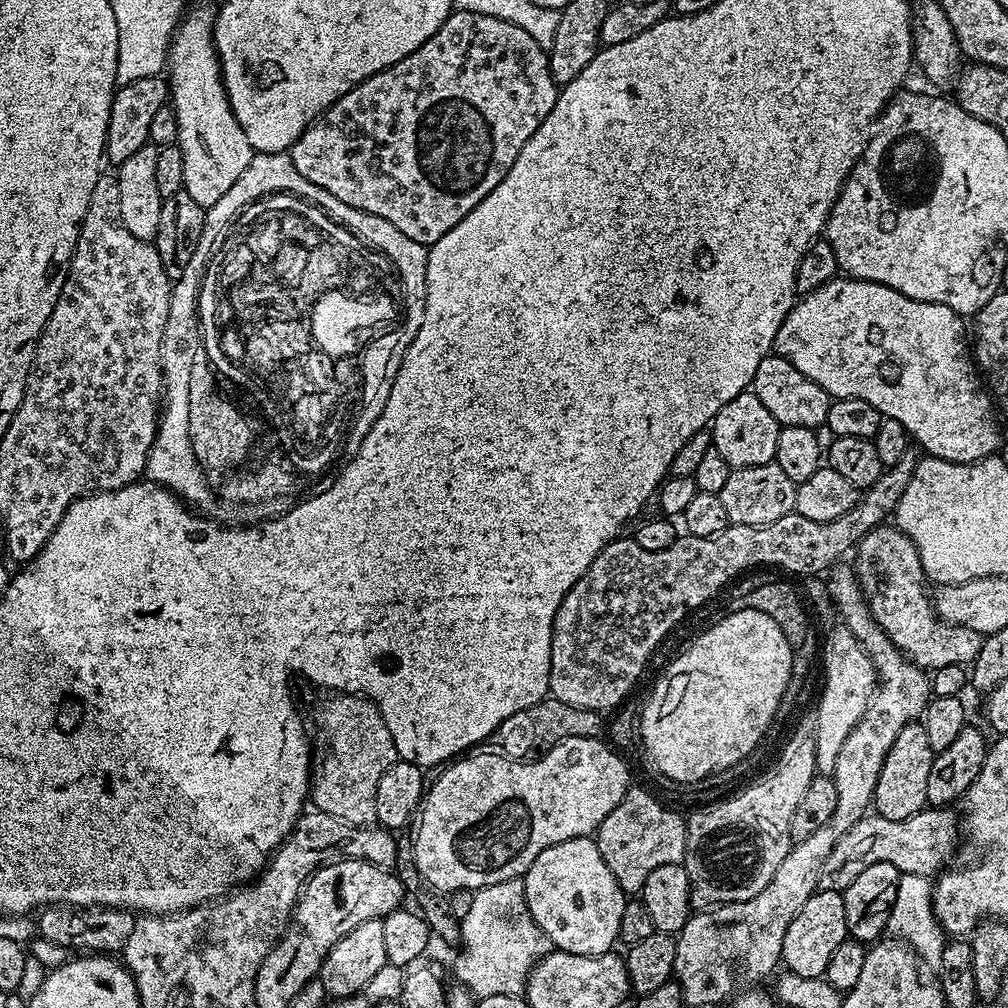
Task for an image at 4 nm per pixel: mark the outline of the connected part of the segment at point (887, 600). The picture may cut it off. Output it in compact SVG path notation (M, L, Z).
M895 526L874 528L862 537L855 549L855 556L856 583L864 593L870 614L903 656L925 670L955 664L971 665L982 646L984 636L961 624L941 620L930 595L930 588L928 592L929 585L926 583L920 555L907 534Z

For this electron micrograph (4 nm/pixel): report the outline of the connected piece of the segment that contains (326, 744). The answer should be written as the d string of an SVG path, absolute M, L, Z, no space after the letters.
M355 694L325 696L328 697L318 701L312 708L310 744L314 755L310 760L310 804L315 811L330 814L330 818L338 818L344 824L367 828L376 824L374 794L378 794L378 782L398 759L394 738L390 738L390 730L372 701Z

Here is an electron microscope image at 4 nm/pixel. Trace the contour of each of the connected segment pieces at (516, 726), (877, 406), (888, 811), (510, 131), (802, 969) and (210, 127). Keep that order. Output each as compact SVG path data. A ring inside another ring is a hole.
M545 698L534 706L506 718L506 722L500 724L498 737L500 736L502 743L508 744L509 753L520 752L519 759L527 762L543 756L555 744L560 744L566 738L599 737L606 728L606 720L600 716L603 715L595 708L579 708L566 702Z
M833 278L827 280L821 288L815 288L812 292L801 295L788 311L788 316L782 322L782 326L776 335L774 345L775 355L789 360L806 378L810 378L822 390L828 392L829 397L841 400L842 398L862 398L862 402L870 402L874 410L878 410L881 417L902 422L906 426L909 437L916 440L925 449L923 450L929 456L937 456L946 462L958 462L959 464L973 464L979 460L993 455L1001 447L1000 428L996 425L997 409L994 407L993 397L974 363L973 353L970 351L970 344L964 341L965 317L959 316L950 306L945 304L935 304L934 302L922 302L894 290L890 286L882 286L878 282L869 280L854 280L851 278Z
M913 722L902 726L902 730L898 733L898 738L894 738L894 746L890 746L882 770L878 774L874 797L875 815L891 820L901 820L910 818L925 808L928 804L926 786L930 779L933 755L923 723Z
M454 10L446 18L446 22L442 22L439 30L429 40L422 42L422 46L418 46L418 50L402 58L402 62L394 62L394 66L366 78L361 84L354 86L354 90L338 98L338 102L325 108L322 115L298 138L298 142L292 145L292 165L298 170L298 174L302 174L302 178L306 178L306 182L322 186L322 190L334 194L338 202L346 202L346 206L354 206L366 214L386 218L390 226L398 226L398 230L402 230L406 238L414 238L414 242L430 246L438 242L442 234L454 230L454 226L458 226L458 222L462 222L462 218L466 218L466 214L470 214L470 210L474 210L474 206L478 206L478 202L482 202L482 198L486 198L486 194L490 194L490 190L494 190L494 186L498 186L498 182L506 178L510 166L514 166L518 154L522 154L522 146L526 146L534 130L538 130L546 114L554 110L557 95L558 86L550 74L547 51L538 42L534 42L534 38L530 38L526 30L521 30L510 22L502 22L502 18L490 18L490 14Z
M818 890L806 902L806 906L798 910L794 922L790 922L786 930L786 938L782 942L783 967L802 978L821 978L828 971L834 950L838 950L842 941L847 939L849 935L843 895L839 891Z
M189 7L181 21L176 25L172 36L172 47L168 49L168 66L166 79L170 85L170 109L176 115L175 143L182 150L182 170L184 171L183 191L198 202L205 210L210 210L242 178L242 170L250 166L254 155L246 134L242 134L242 126L238 126L238 118L234 118L234 110L228 101L224 89L224 77L220 74L220 57L216 54L216 45L212 42L212 28L216 25L216 12L208 8Z

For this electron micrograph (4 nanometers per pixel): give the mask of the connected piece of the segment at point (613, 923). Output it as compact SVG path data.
M579 836L542 850L522 879L526 906L553 949L583 956L613 951L620 939L626 894L610 874L610 866L602 862L595 839Z

